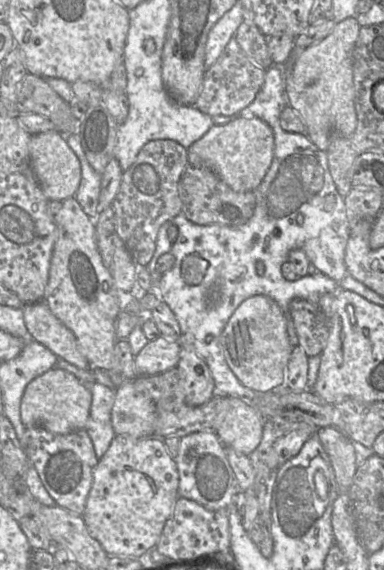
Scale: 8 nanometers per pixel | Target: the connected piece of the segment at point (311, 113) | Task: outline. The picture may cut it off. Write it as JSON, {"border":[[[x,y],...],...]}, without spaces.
{"border":[[[349,17],[337,22],[328,36],[302,51],[294,63],[292,74],[285,81],[287,105],[292,107],[303,120],[306,134],[311,142],[325,152],[331,134],[349,137],[354,133],[357,126],[352,54],[360,27],[356,17]]]}

